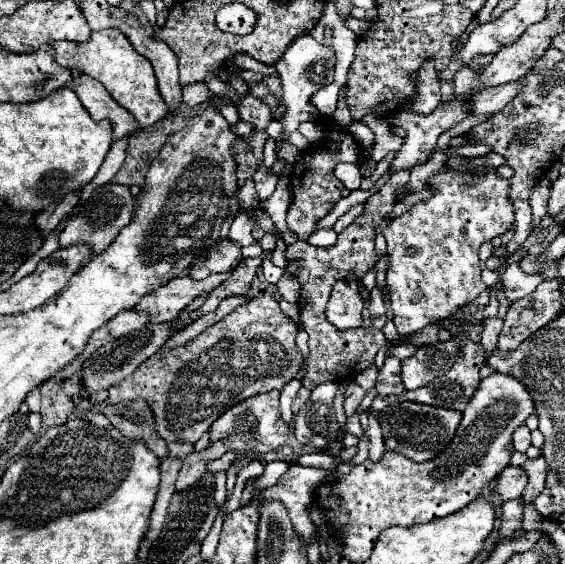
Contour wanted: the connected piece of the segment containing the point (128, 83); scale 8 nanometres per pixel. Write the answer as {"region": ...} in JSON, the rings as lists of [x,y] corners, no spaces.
{"region":[[[104,29],[104,31],[92,33],[92,37],[86,43],[56,41],[56,45],[52,47],[54,47],[56,63],[60,63],[66,69],[82,71],[98,79],[118,105],[128,109],[128,113],[134,113],[136,123],[140,127],[150,127],[156,121],[166,117],[168,107],[158,93],[156,77],[150,61],[146,57],[140,57],[140,53],[134,51],[128,37],[124,37],[124,33],[120,33],[118,29]]]}

